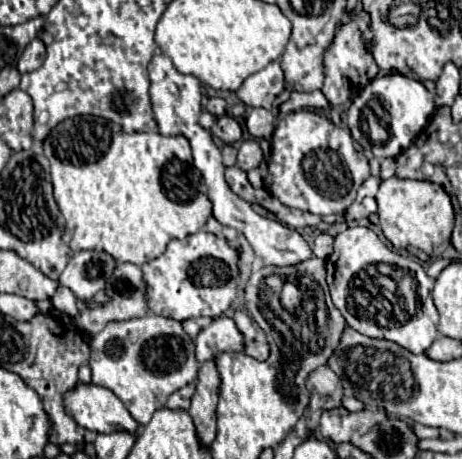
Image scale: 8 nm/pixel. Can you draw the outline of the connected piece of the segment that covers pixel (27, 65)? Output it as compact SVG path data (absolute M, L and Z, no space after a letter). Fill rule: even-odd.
M40 38L32 40L32 42L26 46L26 50L24 50L24 54L22 54L20 62L18 62L20 74L32 72L32 70L40 68L42 62L44 62L44 58L46 58L46 46L44 46L44 42L42 42Z

